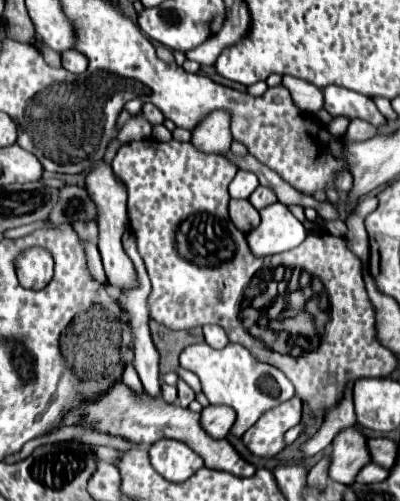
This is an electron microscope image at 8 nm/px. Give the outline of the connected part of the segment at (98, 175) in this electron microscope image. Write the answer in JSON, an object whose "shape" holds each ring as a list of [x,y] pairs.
{"shape":[[[101,164],[97,168],[91,170],[91,174],[87,176],[85,188],[89,190],[89,196],[93,196],[97,210],[99,210],[99,246],[101,246],[101,258],[103,258],[103,268],[107,274],[107,280],[111,286],[119,288],[119,290],[129,290],[129,288],[137,288],[137,274],[133,268],[133,262],[129,260],[129,256],[125,256],[125,250],[121,246],[121,236],[125,234],[125,230],[129,228],[129,218],[127,218],[127,192],[115,182],[113,172],[109,166]]]}

